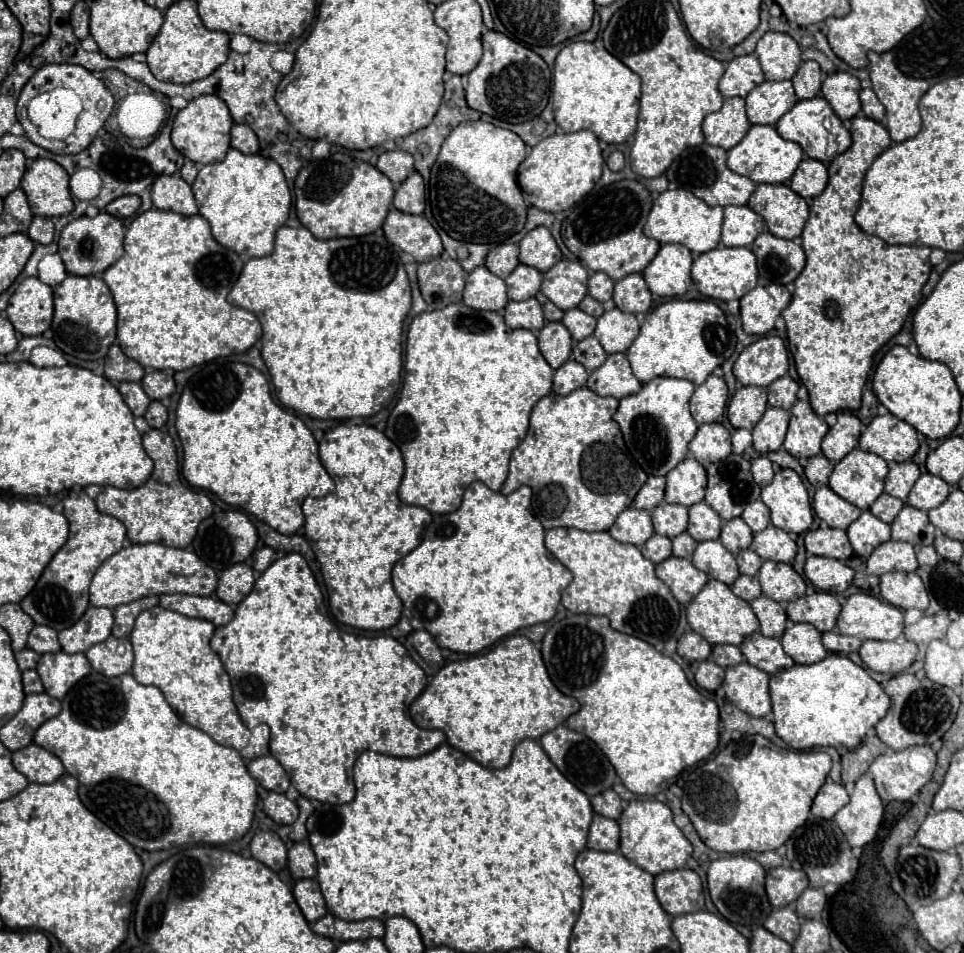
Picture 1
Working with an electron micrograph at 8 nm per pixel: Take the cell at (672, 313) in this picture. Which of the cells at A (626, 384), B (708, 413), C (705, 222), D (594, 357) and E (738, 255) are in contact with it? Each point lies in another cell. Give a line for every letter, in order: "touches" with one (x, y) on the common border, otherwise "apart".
A: touches (632, 370)
B: touches (705, 379)
C: apart
D: apart
E: touches (711, 299)

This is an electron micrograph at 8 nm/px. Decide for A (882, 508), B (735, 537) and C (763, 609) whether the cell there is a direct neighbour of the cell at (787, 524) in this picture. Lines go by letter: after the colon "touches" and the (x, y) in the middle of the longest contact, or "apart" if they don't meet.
A: apart
B: apart
C: apart

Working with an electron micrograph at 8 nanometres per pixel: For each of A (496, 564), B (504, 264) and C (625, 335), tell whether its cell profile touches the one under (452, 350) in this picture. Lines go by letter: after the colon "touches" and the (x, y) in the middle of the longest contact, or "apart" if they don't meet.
A: touches (463, 495)
B: apart
C: apart

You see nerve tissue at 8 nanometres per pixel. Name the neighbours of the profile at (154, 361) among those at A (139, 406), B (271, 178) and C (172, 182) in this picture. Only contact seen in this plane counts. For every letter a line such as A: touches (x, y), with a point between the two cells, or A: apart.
A: apart
B: touches (217, 240)
C: touches (175, 212)

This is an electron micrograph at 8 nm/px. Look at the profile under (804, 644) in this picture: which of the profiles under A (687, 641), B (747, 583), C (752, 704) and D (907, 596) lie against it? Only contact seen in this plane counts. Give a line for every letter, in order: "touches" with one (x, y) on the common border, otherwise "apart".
A: apart
B: apart
C: apart
D: apart

